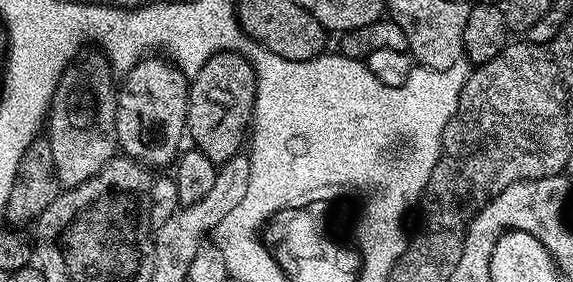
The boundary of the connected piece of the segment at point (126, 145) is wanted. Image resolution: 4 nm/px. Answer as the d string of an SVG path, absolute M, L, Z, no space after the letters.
M149 57L133 65L125 79L116 96L117 148L149 169L164 167L168 162L169 166L181 150L180 138L186 135L189 76L163 58Z

